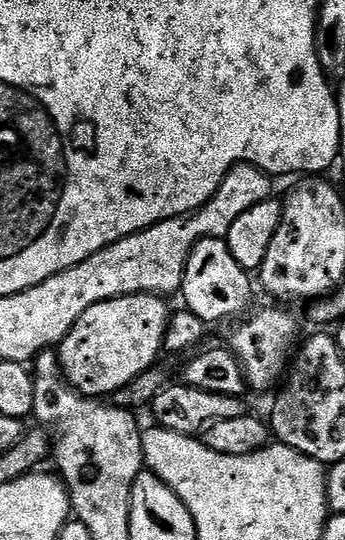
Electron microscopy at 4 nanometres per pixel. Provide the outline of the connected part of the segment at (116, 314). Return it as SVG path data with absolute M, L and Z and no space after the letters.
M141 292L105 300L84 310L84 314L80 314L80 318L74 323L70 333L56 349L66 383L84 396L106 398L119 392L121 388L127 388L141 372L149 372L155 367L159 363L158 355L163 355L166 346L166 331L172 315L172 308L169 308L162 300L165 299L161 295Z

